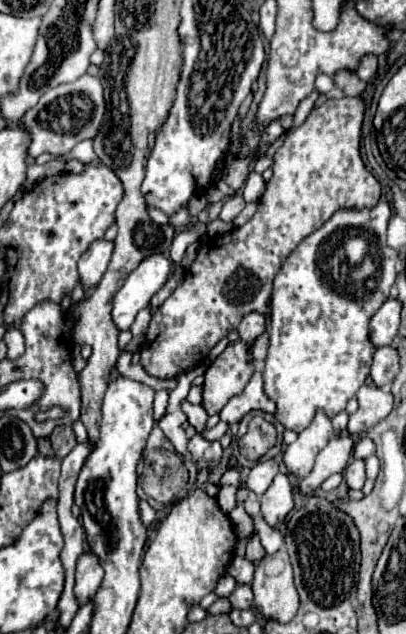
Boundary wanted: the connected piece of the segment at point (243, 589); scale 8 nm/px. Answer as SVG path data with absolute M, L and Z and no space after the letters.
M236 586L236 590L230 594L230 604L232 608L238 608L238 610L248 610L252 608L252 602L254 602L254 594L252 594L252 588L250 586Z

